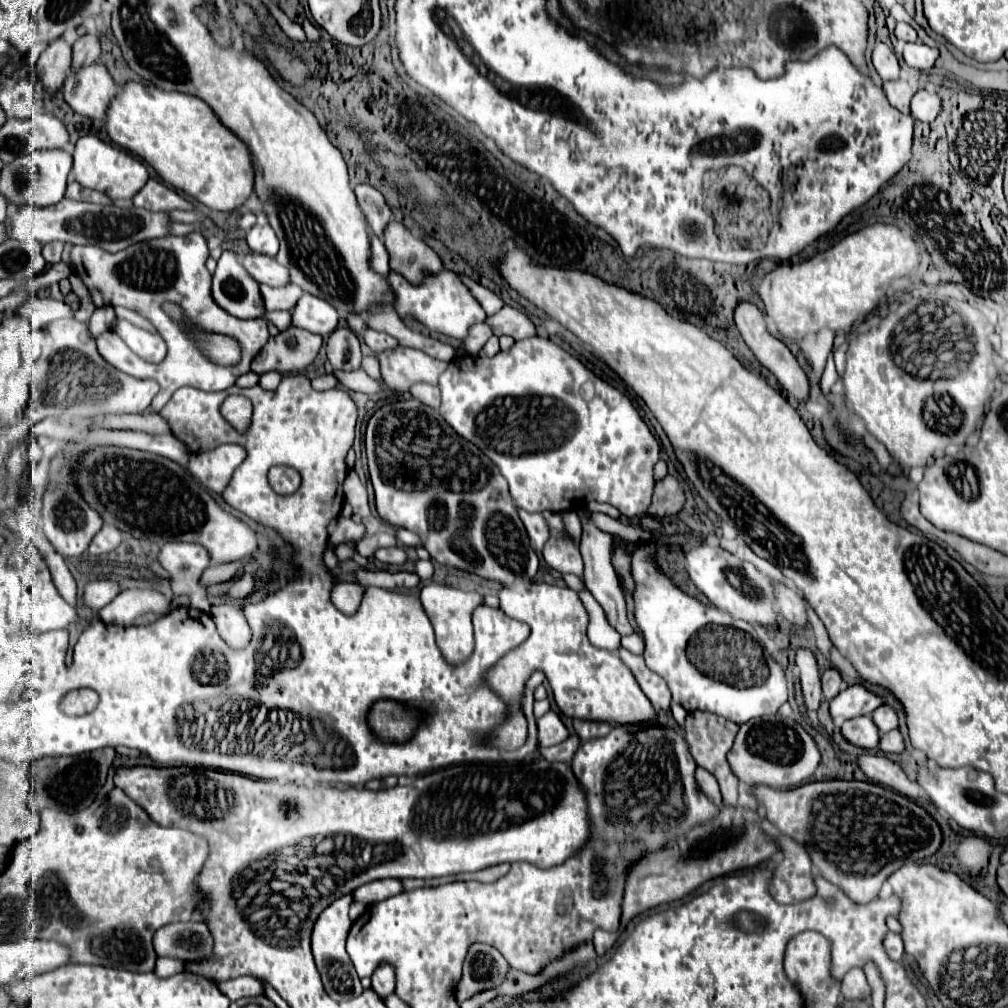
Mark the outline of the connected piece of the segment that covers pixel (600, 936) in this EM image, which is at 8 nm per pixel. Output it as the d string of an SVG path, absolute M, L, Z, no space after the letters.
M597 931L597 933L594 933L593 945L595 951L597 951L597 955L603 957L613 947L613 943L617 941L617 937L619 937L619 933L607 933L607 931Z

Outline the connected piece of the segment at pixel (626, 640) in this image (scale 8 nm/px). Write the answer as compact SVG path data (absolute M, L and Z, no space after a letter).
M629 635L629 637L623 637L621 639L621 645L627 649L627 651L631 651L633 655L643 655L643 649L645 649L645 641L643 641L643 637L641 635Z

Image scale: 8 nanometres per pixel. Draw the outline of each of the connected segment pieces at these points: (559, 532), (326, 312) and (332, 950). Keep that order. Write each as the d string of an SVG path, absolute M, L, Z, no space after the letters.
M545 511L543 517L547 519L551 533L553 533L549 543L543 549L543 557L547 565L559 573L573 573L581 577L581 553L579 553L579 547L563 539L565 527L563 527L561 515L553 511Z
M303 293L303 297L297 301L293 313L295 327L303 327L311 333L327 337L337 329L337 323L339 323L339 313L327 301L309 293Z
M343 895L337 901L333 901L317 919L315 927L313 927L313 935L311 935L311 947L313 947L313 957L317 963L317 969L321 973L321 981L325 991L337 999L337 1001L345 1001L351 997L357 997L363 987L359 983L359 977L353 969L353 963L345 951L345 939L347 933L351 929L351 919L349 919L349 905L353 901L353 895Z

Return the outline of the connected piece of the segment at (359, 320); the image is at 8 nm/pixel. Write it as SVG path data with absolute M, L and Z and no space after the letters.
M355 313L353 315L348 315L346 319L349 329L351 329L353 332L357 332L356 334L358 336L362 335L367 328L366 321L361 315L359 317L359 314Z

